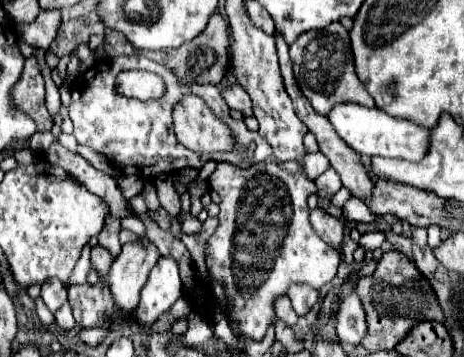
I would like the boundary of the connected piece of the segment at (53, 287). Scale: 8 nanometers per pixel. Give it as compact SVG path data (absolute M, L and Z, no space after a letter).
M49 278L41 284L41 298L51 312L57 312L63 302L67 302L67 286L57 278Z

